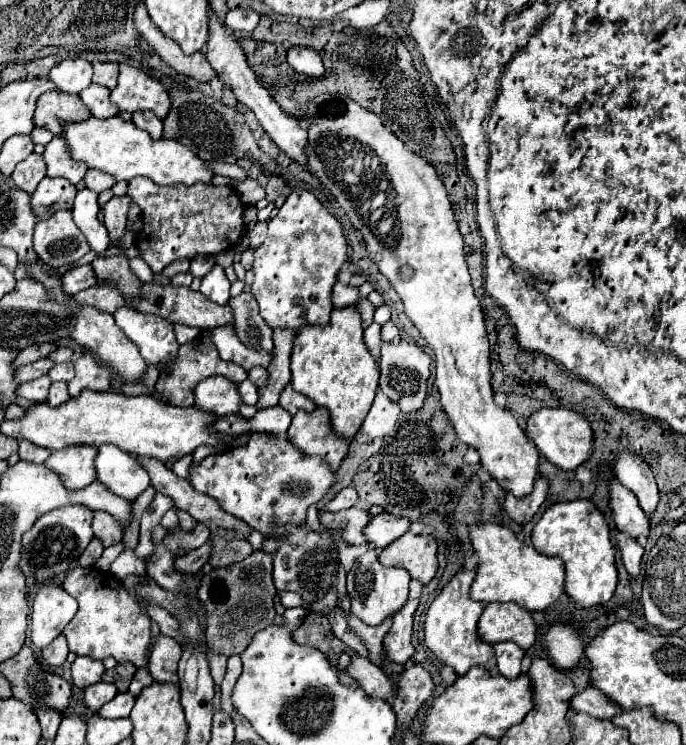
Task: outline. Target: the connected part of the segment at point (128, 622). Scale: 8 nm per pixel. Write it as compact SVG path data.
M76 567L66 575L62 587L78 601L78 613L64 629L72 653L90 655L94 659L114 657L118 663L130 661L138 669L148 665L150 619L138 599L124 589L116 575L100 573L94 567Z

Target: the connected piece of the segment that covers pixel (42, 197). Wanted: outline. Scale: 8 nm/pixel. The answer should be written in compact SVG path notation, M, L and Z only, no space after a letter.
M44 177L32 195L32 209L38 219L46 219L60 209L70 209L76 197L76 187L66 179Z

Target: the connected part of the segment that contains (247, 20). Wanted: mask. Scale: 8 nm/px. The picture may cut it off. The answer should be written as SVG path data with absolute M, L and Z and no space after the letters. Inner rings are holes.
M230 11L224 25L232 31L252 31L258 25L260 15L254 11Z

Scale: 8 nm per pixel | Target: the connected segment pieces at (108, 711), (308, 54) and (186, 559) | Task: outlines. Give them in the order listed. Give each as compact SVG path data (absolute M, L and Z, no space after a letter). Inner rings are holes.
M130 691L118 693L112 701L108 701L108 703L98 711L98 715L100 715L100 717L108 717L108 719L128 717L130 711L132 711L132 707L134 707L134 699L136 699L136 697L132 697Z
M290 47L288 63L294 67L294 71L308 77L320 77L324 73L322 57L310 47Z
M208 541L208 543L202 545L200 549L190 551L190 553L184 555L184 557L178 557L178 559L174 561L174 565L176 565L176 569L182 571L182 573L198 573L198 571L208 563L210 553L212 553L212 543Z

